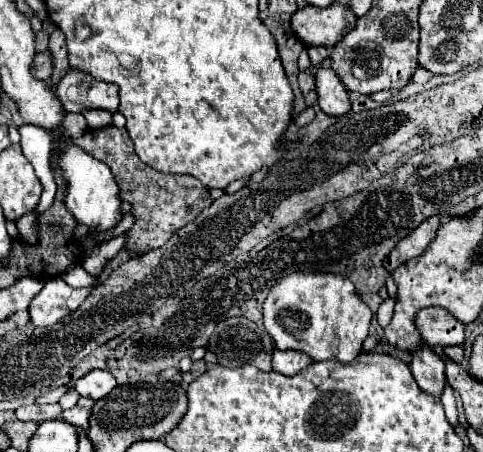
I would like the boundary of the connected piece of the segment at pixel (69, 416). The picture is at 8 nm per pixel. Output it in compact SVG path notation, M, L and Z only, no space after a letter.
M74 406L72 410L62 412L62 418L74 426L80 426L82 430L88 430L88 418L90 418L90 408L78 408Z

